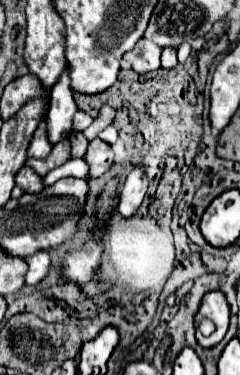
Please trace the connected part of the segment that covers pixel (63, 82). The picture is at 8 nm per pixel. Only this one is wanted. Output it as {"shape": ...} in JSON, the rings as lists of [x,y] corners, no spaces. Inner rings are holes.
{"shape":[[[69,67],[61,73],[61,79],[57,79],[57,83],[53,85],[51,91],[51,99],[49,99],[49,111],[47,111],[47,119],[49,119],[49,141],[51,143],[59,143],[61,139],[65,139],[71,133],[71,123],[73,123],[73,115],[77,113],[77,103],[73,99],[73,89],[69,87]]]}

